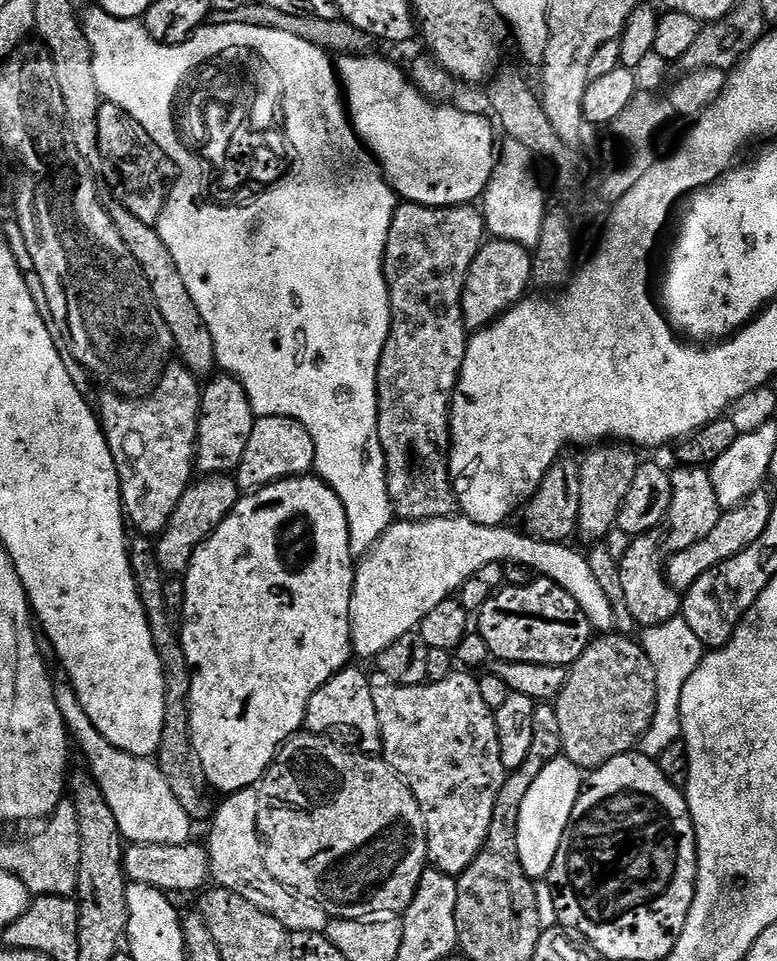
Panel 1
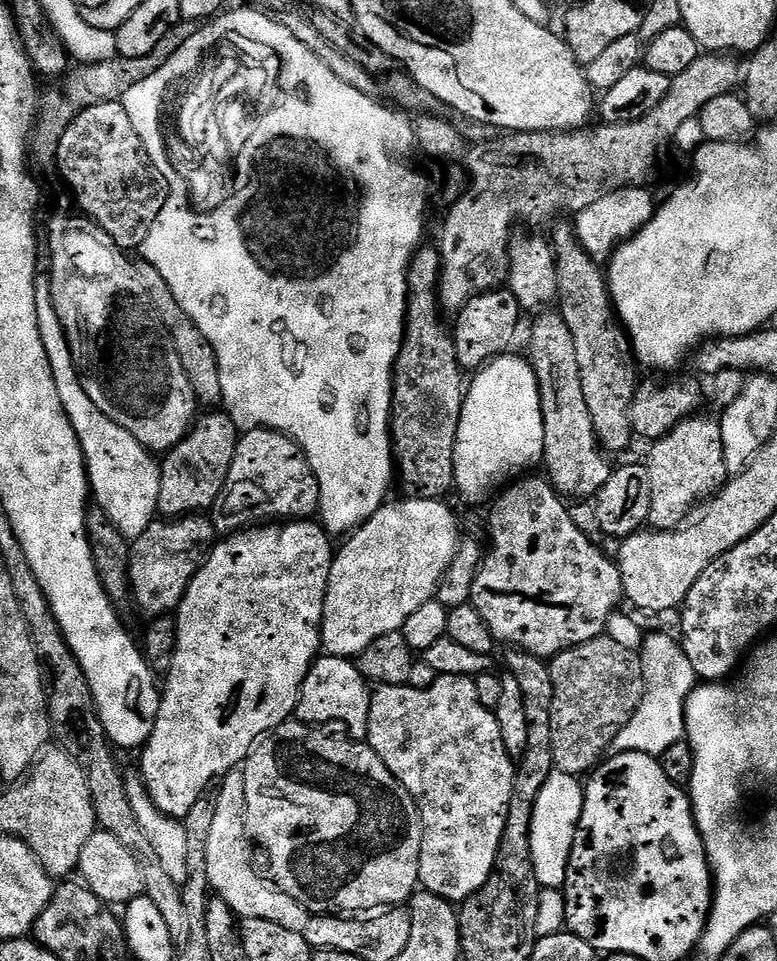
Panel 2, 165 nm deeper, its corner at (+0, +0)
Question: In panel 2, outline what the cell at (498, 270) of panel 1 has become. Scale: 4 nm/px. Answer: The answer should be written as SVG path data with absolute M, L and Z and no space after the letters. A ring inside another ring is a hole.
M501 286L493 292L483 292L468 305L455 313L456 328L451 329L452 342L456 351L457 362L465 373L472 374L492 363L498 356L505 355L516 336L516 327L520 324L522 309L518 298Z

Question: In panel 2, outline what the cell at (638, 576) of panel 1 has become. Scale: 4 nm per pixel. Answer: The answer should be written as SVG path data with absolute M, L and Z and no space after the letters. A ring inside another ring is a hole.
M705 414L688 417L670 434L651 441L646 459L650 474L650 514L647 527L657 532L670 532L681 527L688 511L695 504L703 505L728 483L730 473L726 454L722 450L722 430L719 419L712 420Z

